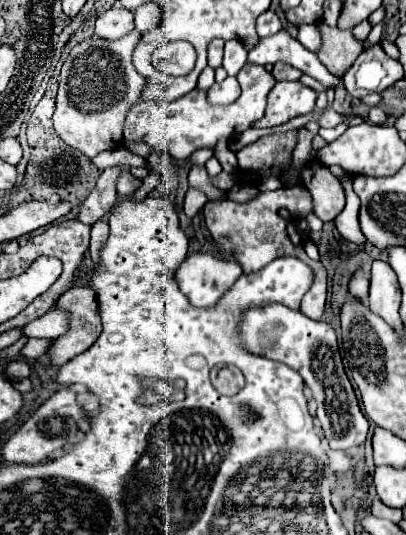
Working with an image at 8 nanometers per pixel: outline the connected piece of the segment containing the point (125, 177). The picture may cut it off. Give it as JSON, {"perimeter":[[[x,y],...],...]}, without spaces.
{"perimeter":[[[124,172],[124,174],[118,178],[116,190],[118,190],[118,194],[122,194],[122,196],[132,196],[140,186],[142,186],[142,180],[134,178],[130,172]]]}

